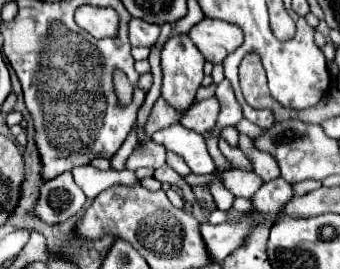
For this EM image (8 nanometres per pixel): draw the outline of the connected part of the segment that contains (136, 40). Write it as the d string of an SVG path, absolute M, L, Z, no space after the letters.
M130 19L128 35L130 35L130 45L132 47L152 47L152 43L160 35L160 27L158 25L148 25L146 21L140 21L140 19Z

